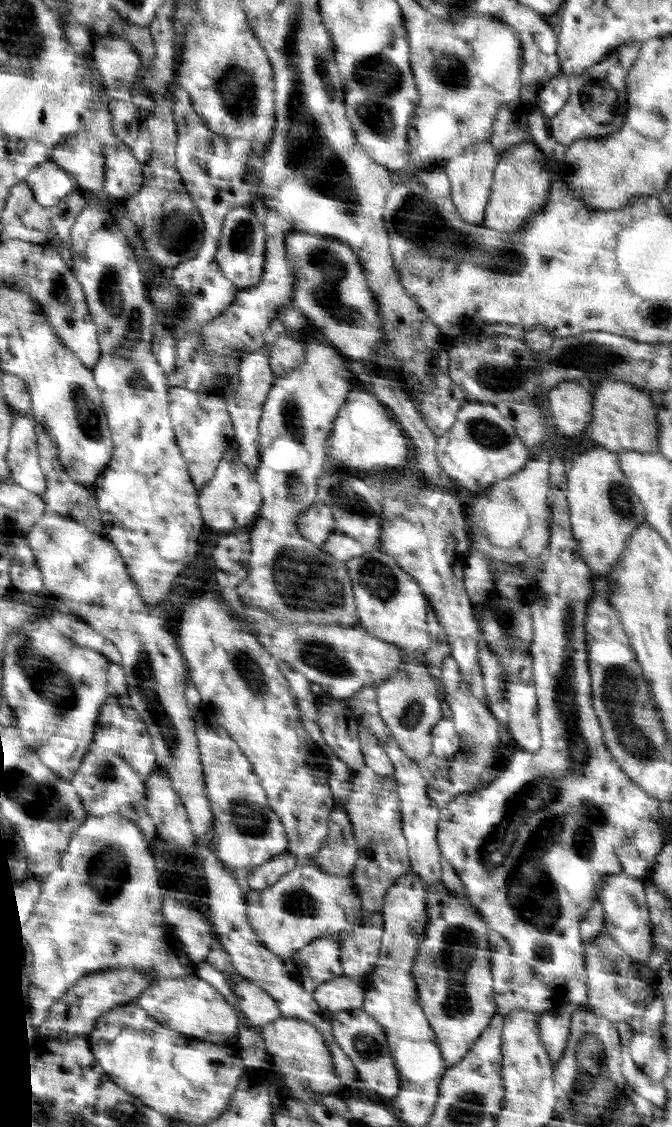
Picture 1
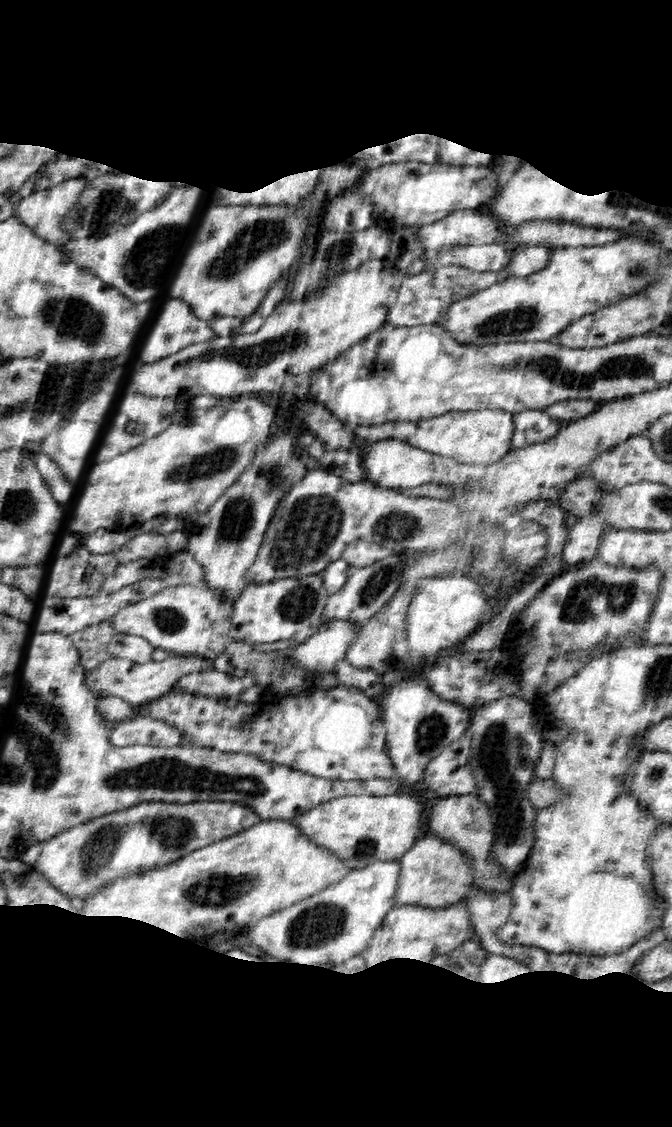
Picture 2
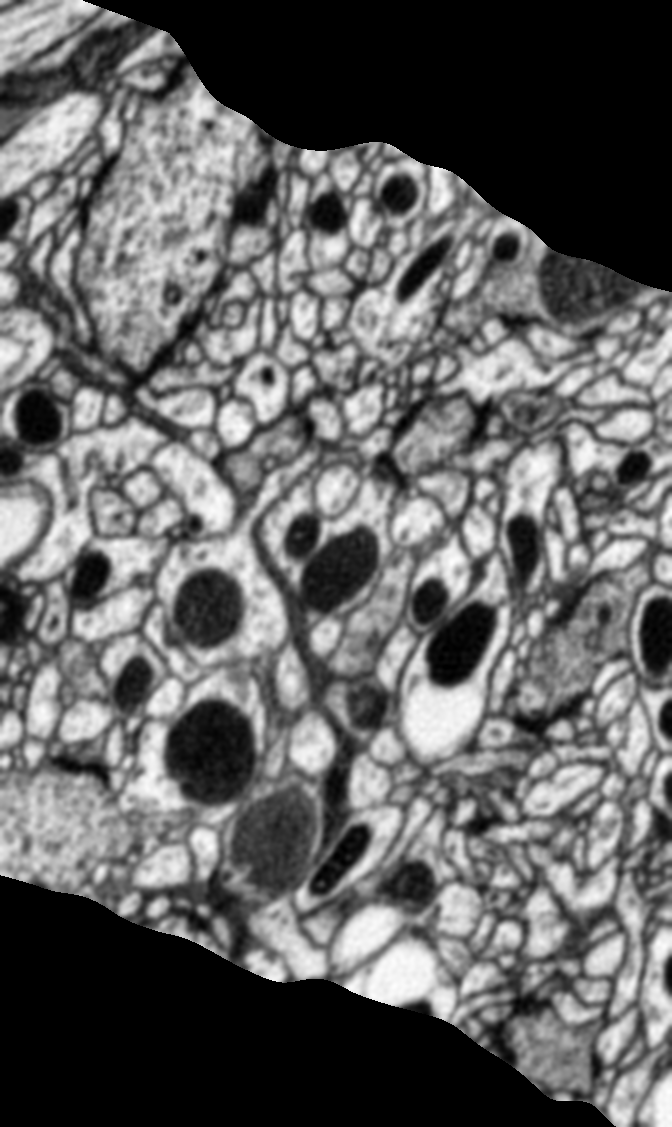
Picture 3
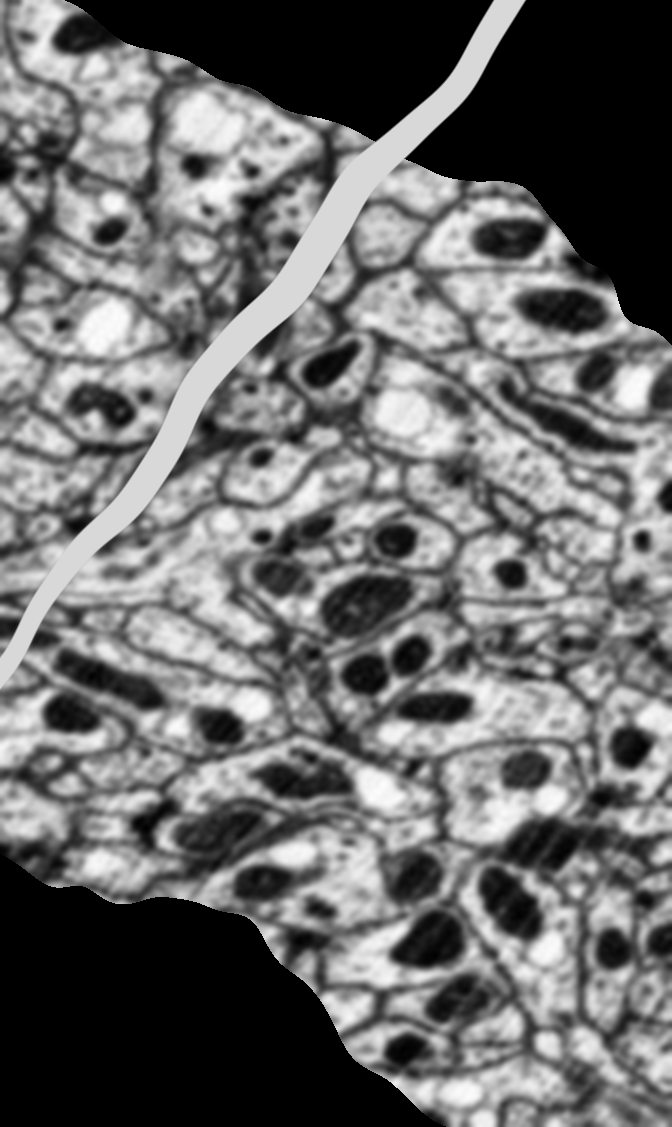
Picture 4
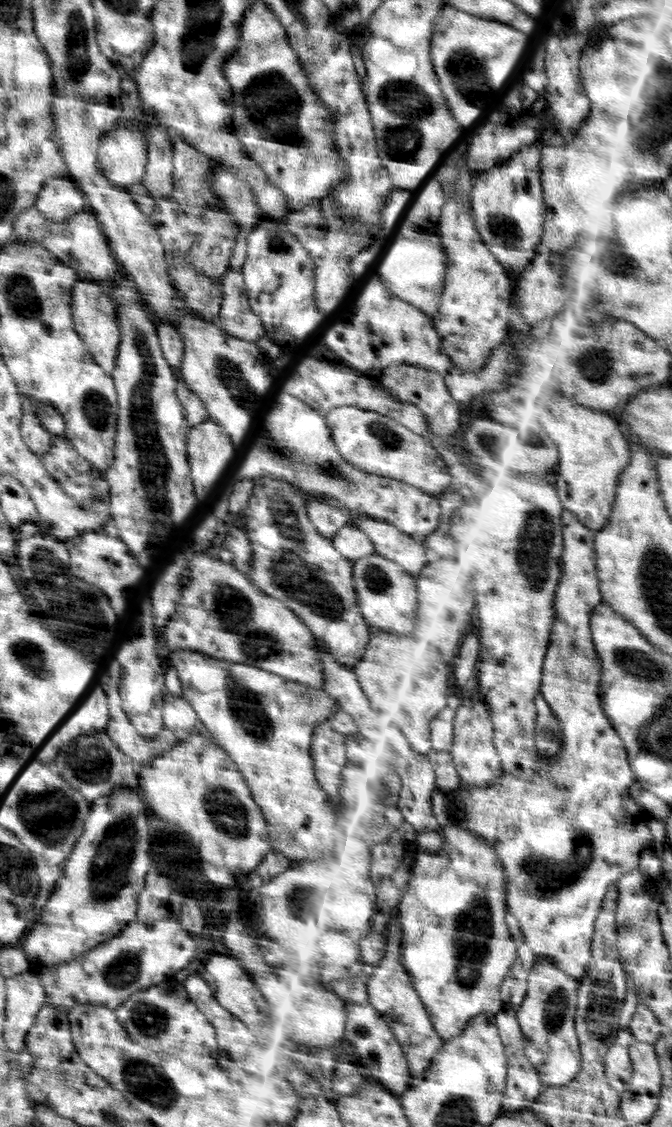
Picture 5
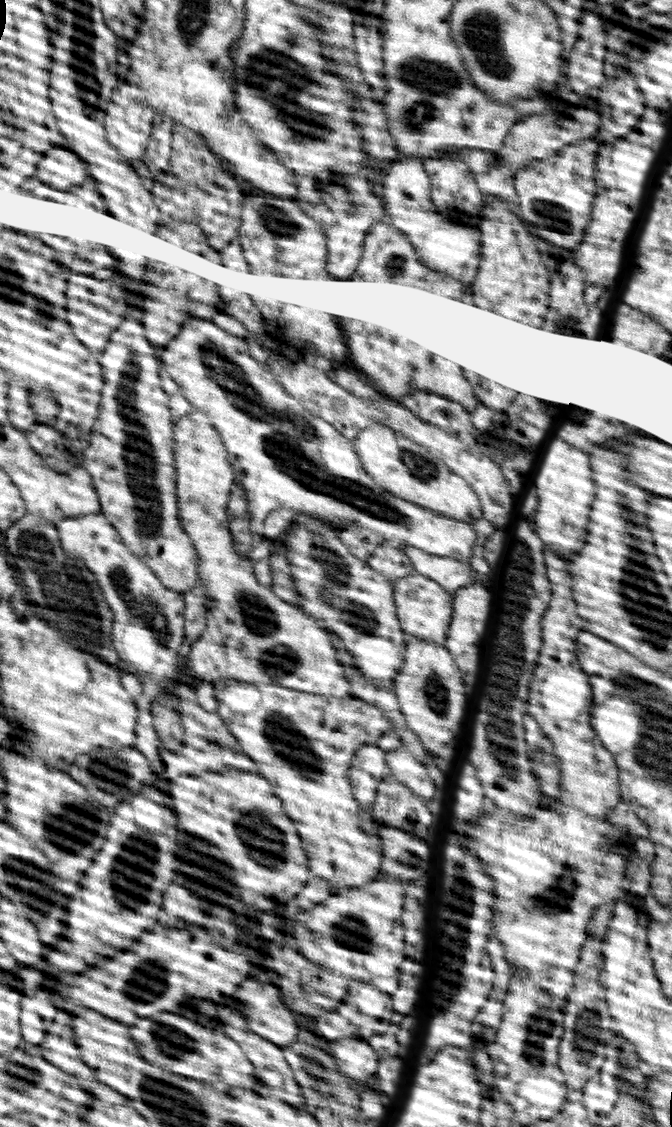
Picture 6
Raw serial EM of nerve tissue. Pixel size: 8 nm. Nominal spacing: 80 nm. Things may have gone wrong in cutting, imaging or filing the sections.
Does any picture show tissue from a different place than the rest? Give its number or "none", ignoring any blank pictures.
3

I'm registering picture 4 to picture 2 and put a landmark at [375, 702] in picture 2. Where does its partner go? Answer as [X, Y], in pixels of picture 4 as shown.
[357, 422]

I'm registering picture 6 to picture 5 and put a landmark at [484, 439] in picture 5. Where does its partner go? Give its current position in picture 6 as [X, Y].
[507, 468]

